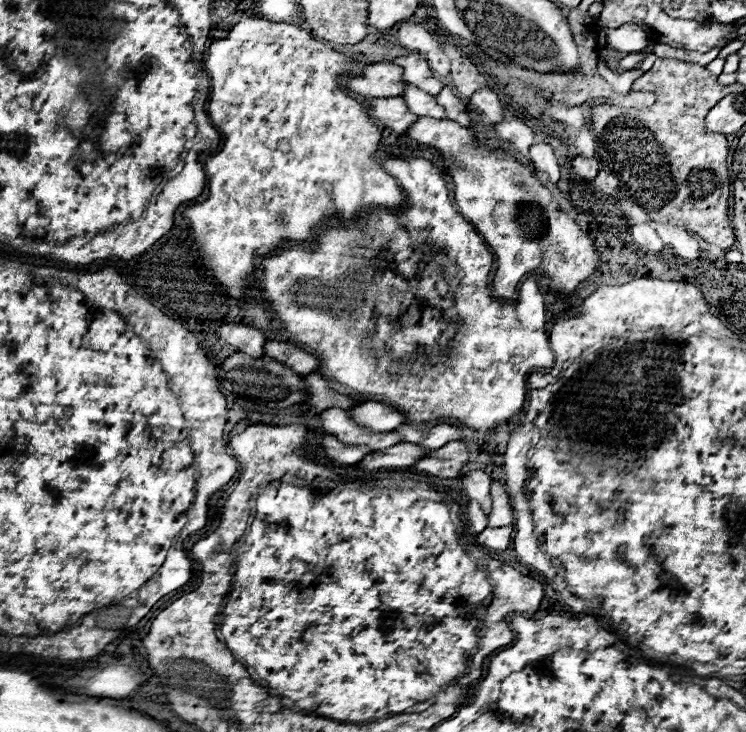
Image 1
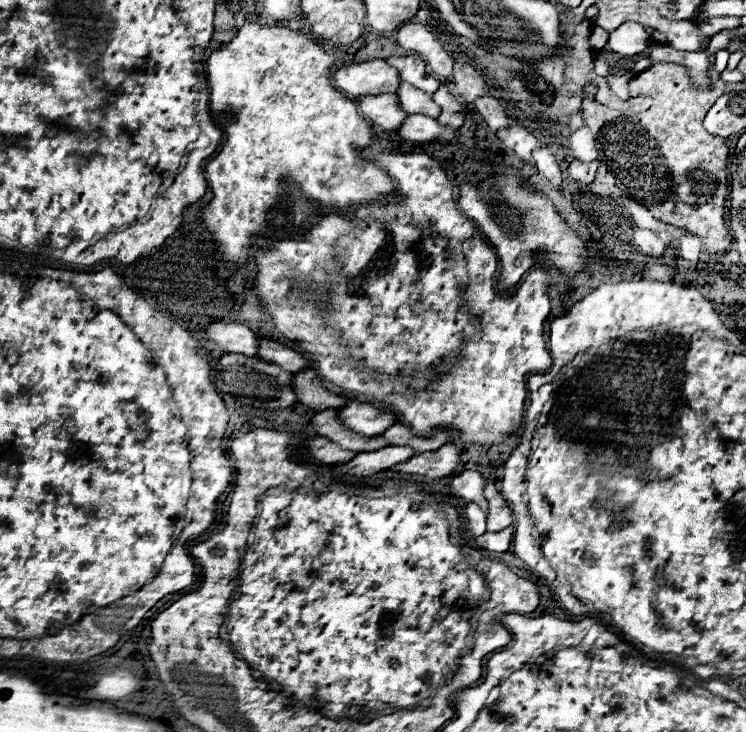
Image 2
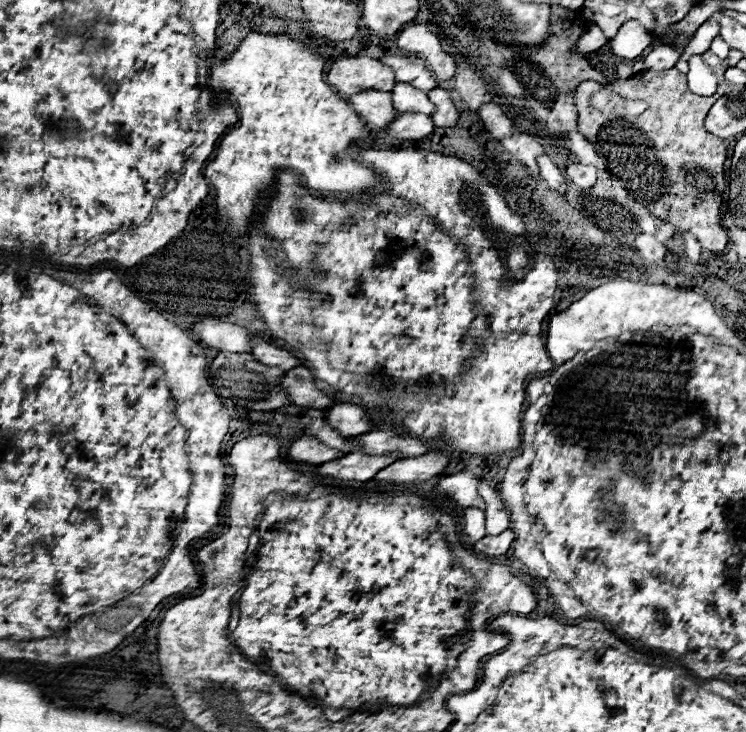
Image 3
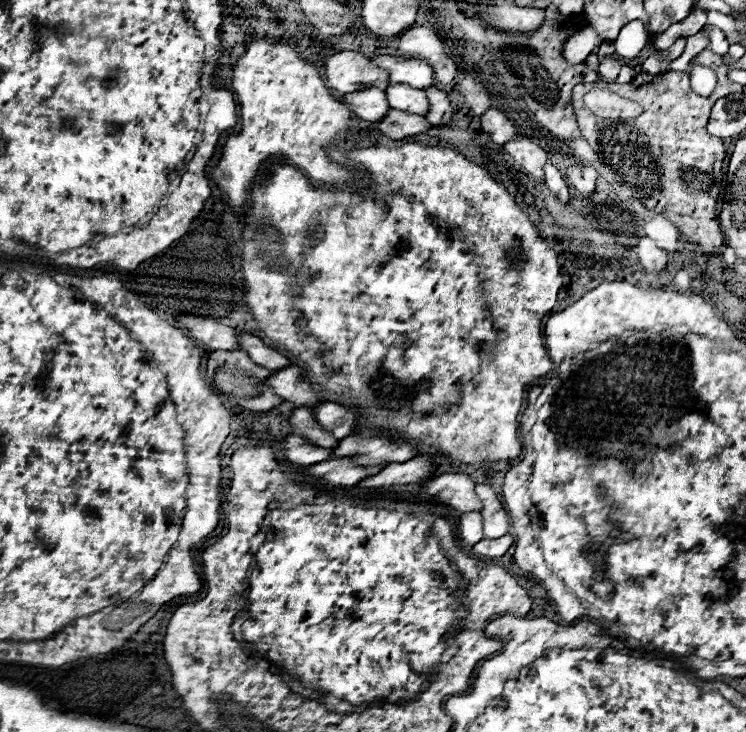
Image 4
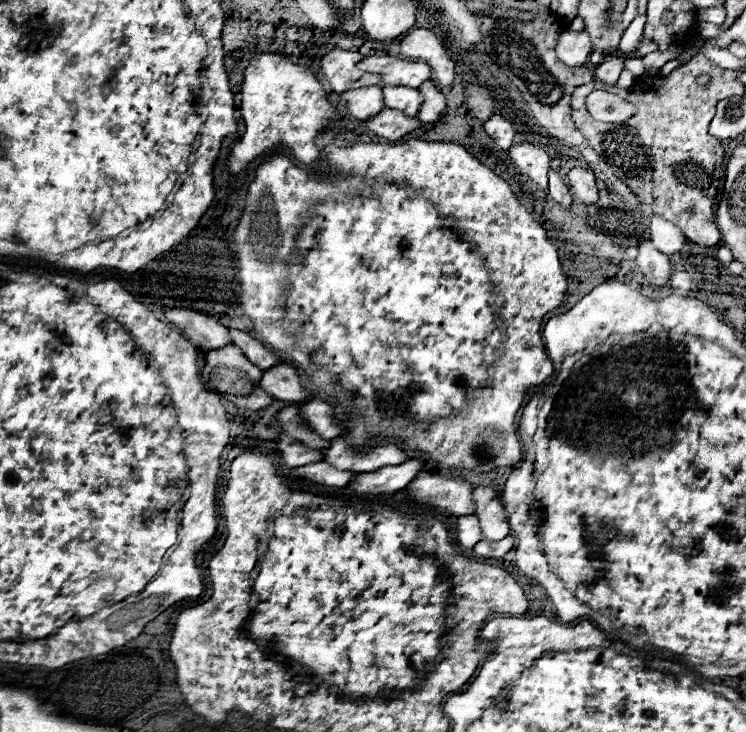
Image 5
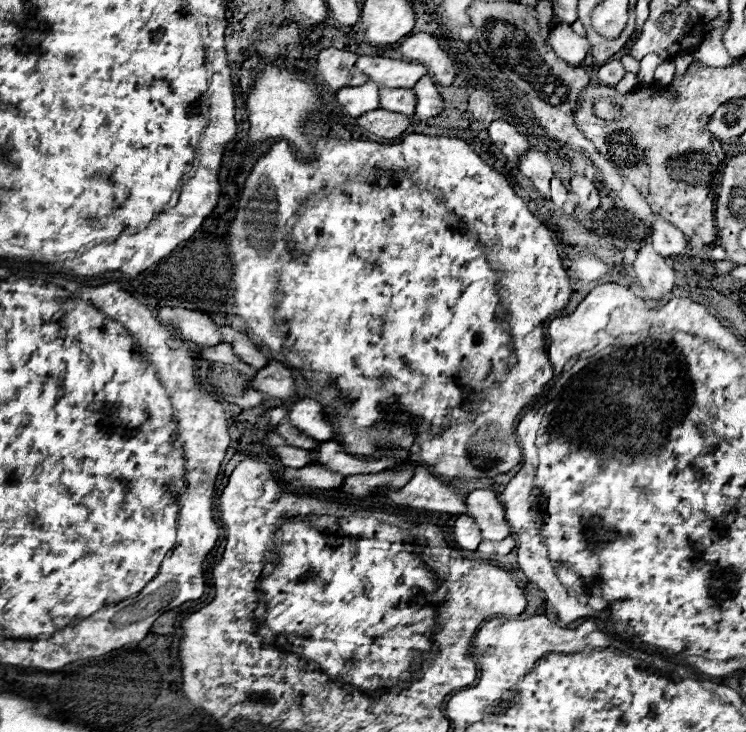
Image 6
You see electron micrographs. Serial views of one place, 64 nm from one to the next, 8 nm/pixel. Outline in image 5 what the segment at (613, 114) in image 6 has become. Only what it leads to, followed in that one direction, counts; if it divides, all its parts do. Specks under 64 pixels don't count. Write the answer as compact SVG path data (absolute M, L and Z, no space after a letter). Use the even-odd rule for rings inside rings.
M596 90L586 98L588 112L594 120L600 122L624 122L634 114L634 106L624 102L620 96Z

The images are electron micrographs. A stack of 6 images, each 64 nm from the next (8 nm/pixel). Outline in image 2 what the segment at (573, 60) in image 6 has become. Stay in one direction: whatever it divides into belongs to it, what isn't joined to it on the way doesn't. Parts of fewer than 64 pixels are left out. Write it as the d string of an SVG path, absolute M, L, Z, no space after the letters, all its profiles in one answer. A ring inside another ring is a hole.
M594 26L592 36L588 38L588 42L592 44L592 50L602 50L606 46L606 42L608 42L608 32L602 30L600 26Z

